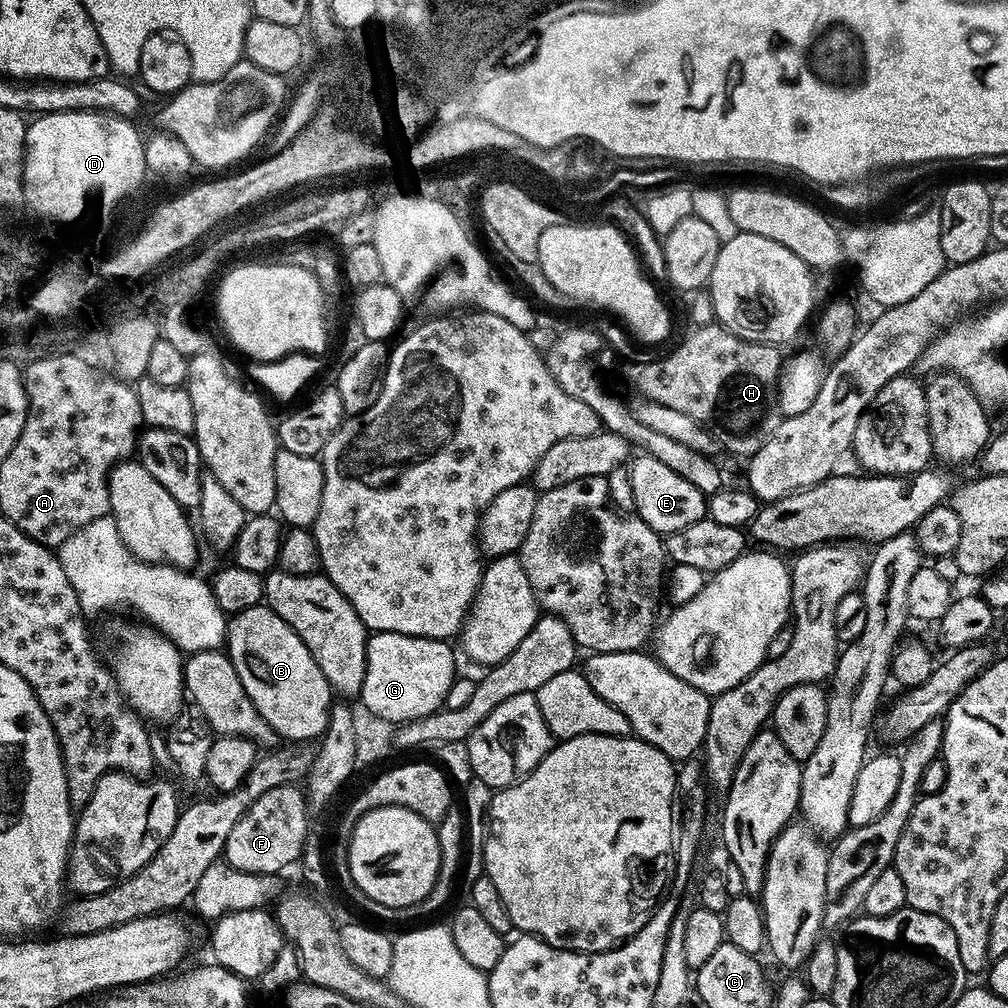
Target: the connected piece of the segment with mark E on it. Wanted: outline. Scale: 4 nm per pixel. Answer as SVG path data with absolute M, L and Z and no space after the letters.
M647 454L638 455L636 461L631 461L628 469L630 476L630 483L633 486L633 498L636 503L635 515L641 518L655 530L661 534L669 532L677 532L686 526L690 526L694 522L705 519L708 511L708 502L706 495L693 482L688 482L686 478L682 478L680 474L676 474L674 470L666 466L665 463L660 462L658 458L654 458Z

